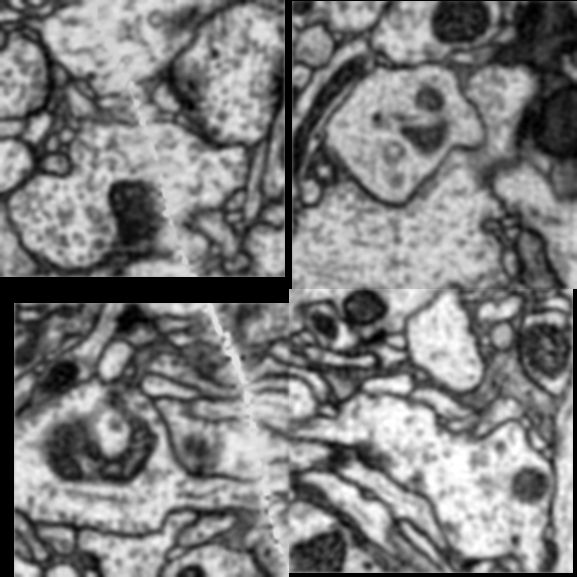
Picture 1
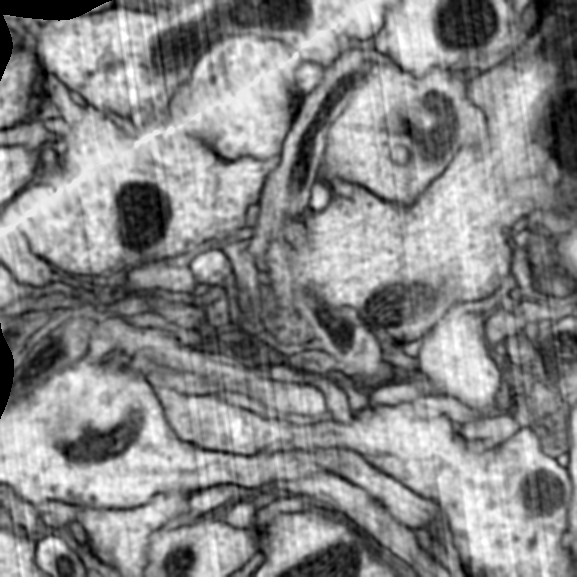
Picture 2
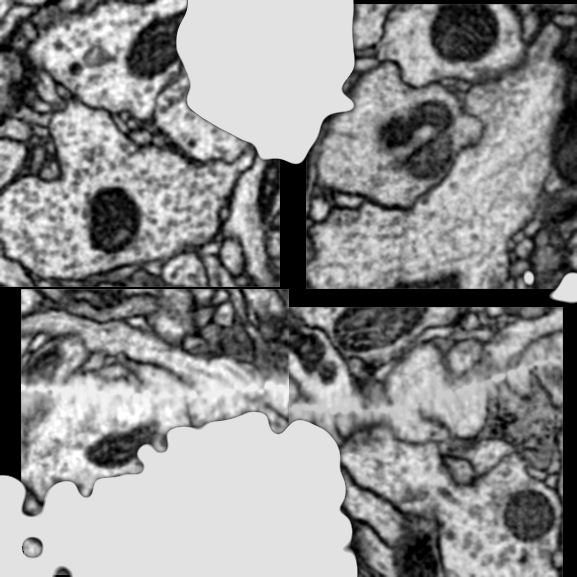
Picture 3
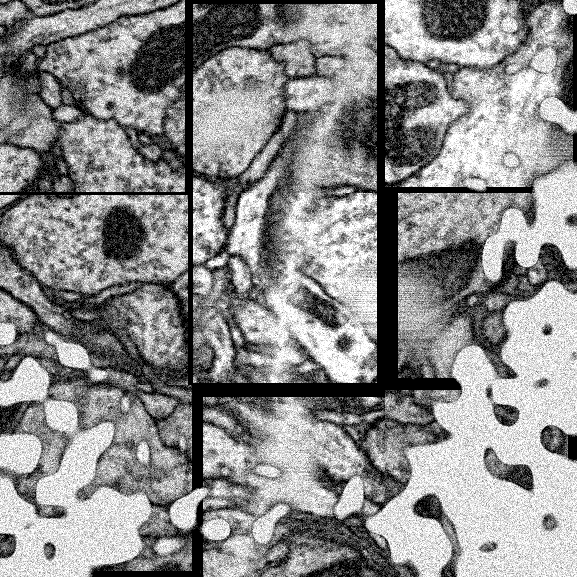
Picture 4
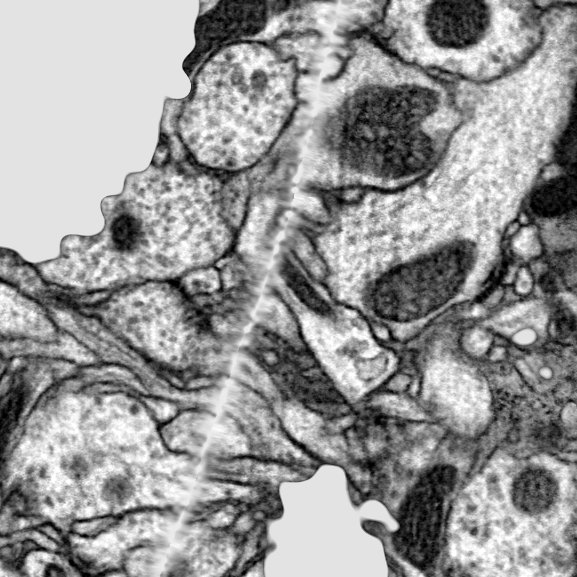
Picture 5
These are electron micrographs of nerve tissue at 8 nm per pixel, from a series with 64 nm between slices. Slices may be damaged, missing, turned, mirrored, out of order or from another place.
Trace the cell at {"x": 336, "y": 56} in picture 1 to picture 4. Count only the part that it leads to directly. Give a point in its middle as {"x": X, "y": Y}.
{"x": 327, "y": 330}

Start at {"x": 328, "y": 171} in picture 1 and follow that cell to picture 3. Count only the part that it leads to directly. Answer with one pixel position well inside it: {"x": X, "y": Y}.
{"x": 344, "y": 200}

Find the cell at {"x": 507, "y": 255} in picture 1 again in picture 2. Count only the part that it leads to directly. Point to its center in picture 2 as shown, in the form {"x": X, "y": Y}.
{"x": 522, "y": 273}

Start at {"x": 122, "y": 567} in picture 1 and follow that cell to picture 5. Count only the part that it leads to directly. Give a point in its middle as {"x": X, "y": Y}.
{"x": 95, "y": 555}

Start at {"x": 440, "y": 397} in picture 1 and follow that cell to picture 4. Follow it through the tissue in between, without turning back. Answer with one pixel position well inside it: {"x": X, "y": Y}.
{"x": 396, "y": 406}

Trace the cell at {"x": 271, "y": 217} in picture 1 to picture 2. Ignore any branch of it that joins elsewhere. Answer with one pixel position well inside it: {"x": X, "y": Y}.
{"x": 297, "y": 234}

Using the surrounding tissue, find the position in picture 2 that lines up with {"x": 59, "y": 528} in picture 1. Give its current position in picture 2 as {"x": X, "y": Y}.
{"x": 51, "y": 502}

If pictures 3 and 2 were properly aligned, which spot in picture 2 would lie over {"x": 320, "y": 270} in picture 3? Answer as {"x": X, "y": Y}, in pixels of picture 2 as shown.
{"x": 321, "y": 262}

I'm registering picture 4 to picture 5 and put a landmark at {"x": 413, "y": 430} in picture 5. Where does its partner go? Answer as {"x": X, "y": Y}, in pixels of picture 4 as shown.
{"x": 405, "y": 432}

